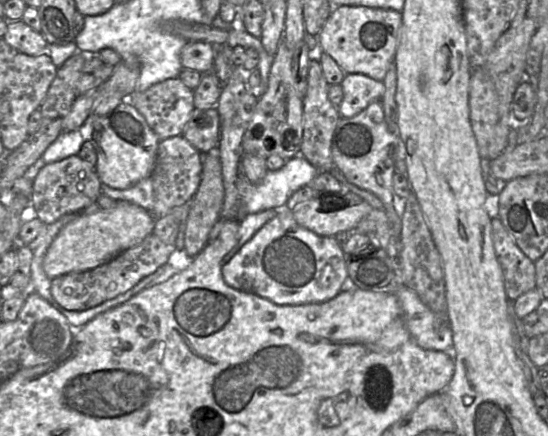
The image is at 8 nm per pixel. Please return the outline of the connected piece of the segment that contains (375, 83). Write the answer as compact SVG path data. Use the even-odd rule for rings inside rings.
M346 74L341 86L344 96L338 112L344 118L354 117L372 102L381 101L385 93L382 81L372 79L364 74Z

